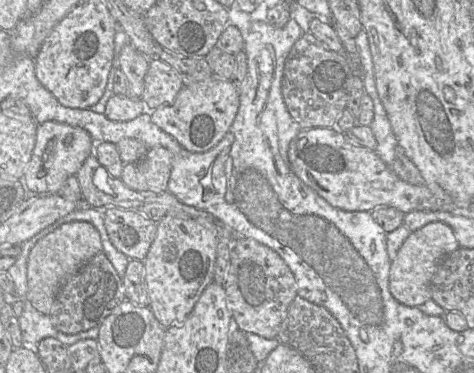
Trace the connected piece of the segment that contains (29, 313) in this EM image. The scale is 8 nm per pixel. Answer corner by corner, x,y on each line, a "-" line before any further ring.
27,298
22,302
23,311
18,318
18,323
21,329
22,340
26,348
32,348
35,351
35,346
41,340
48,337
58,339
66,346
70,346
81,340
96,340
98,337
99,327
94,327
88,331
74,335
62,333
53,326
49,315
37,311

